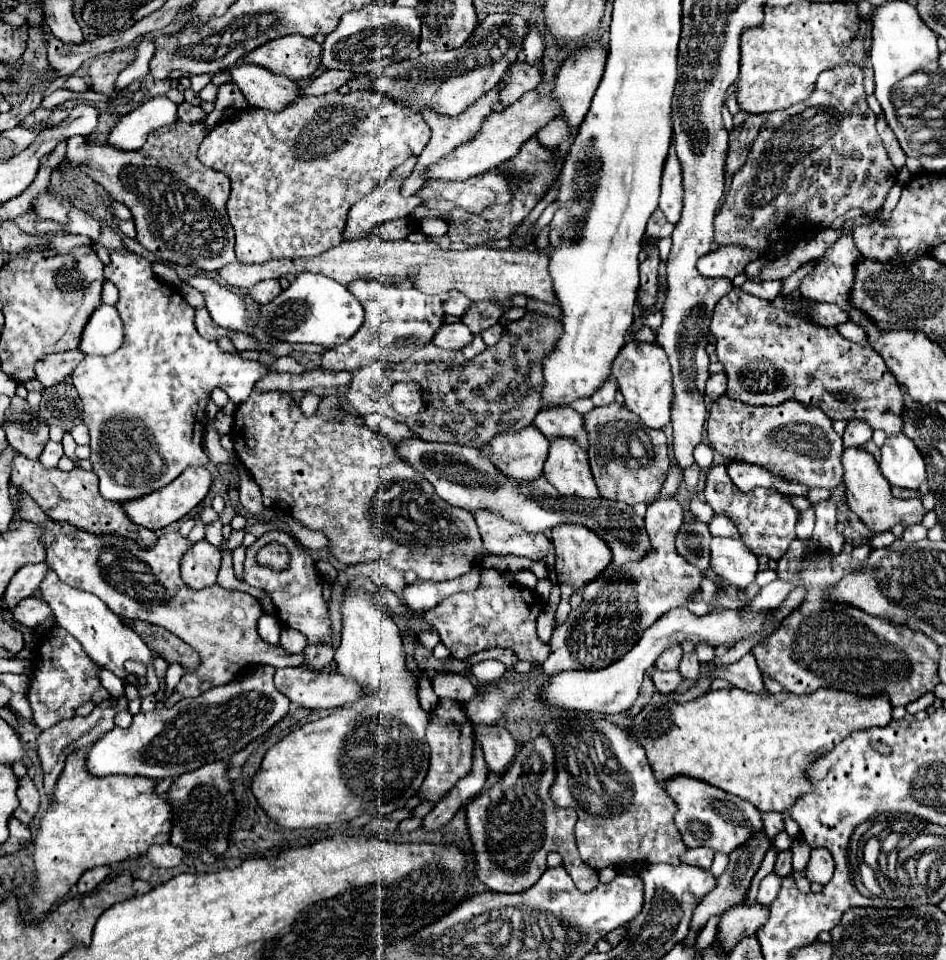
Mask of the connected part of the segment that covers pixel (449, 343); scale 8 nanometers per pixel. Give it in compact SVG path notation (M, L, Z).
M447 323L439 329L439 333L435 335L433 343L441 349L453 349L453 351L459 351L463 349L465 345L469 345L473 341L473 333L469 331L467 325L463 323Z

